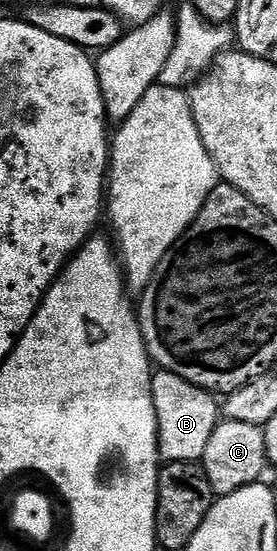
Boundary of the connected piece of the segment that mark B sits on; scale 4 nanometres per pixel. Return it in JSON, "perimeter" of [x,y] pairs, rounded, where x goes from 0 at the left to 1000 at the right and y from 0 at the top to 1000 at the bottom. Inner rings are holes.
{"perimeter":[[[567,670],[556,672],[545,691],[545,721],[560,728],[570,828],[596,840],[708,840],[722,837],[747,815],[747,800],[762,800],[762,786],[776,786],[791,766],[787,719],[747,706],[726,706],[718,699],[697,699],[690,691],[675,691],[632,677]]]}

